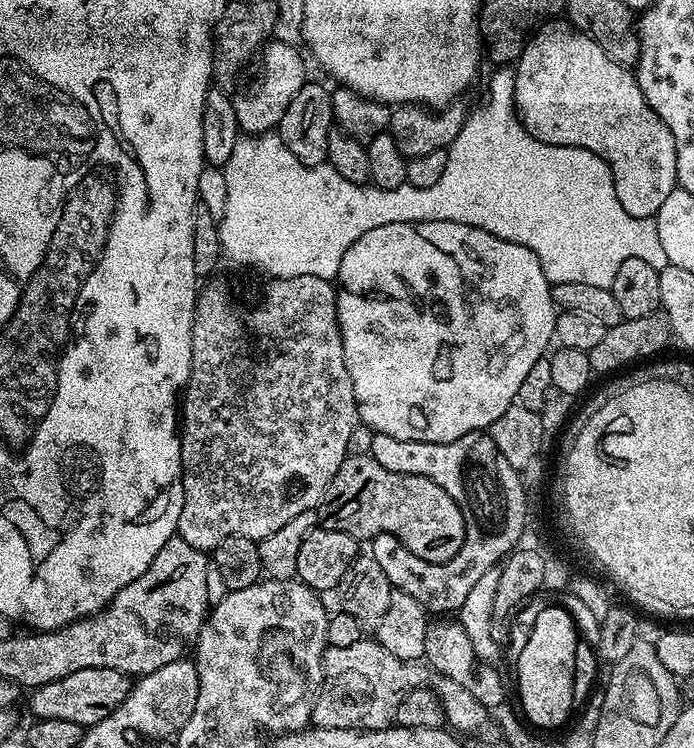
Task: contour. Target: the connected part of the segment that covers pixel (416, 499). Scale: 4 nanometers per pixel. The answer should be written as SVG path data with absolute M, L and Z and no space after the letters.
M370 454L347 456L342 466L338 466L338 474L334 474L326 494L320 500L318 524L326 530L342 530L342 534L350 534L357 542L371 542L378 534L388 532L398 538L398 542L402 542L410 554L431 564L447 564L455 560L463 553L466 538L464 512L458 502L454 502L454 498L450 498L450 494L438 486L438 482L425 476L386 470L386 466L379 464Z

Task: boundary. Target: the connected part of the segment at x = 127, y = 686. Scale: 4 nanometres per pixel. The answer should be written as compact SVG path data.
M91 668L90 670L74 670L74 674L66 674L66 678L58 678L54 682L46 682L31 689L28 708L35 719L63 718L65 722L78 722L91 726L102 722L126 698L132 688L133 681L118 670L109 668Z

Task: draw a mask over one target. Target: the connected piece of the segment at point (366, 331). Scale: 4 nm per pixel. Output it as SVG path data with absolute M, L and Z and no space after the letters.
M433 220L417 224L390 222L386 226L376 226L374 230L362 234L362 238L358 238L358 242L354 242L350 250L346 250L336 280L339 288L336 294L336 313L346 354L346 370L350 374L350 382L354 382L354 398L360 423L370 426L375 433L390 434L390 438L441 444L454 442L471 432L487 430L511 404L516 403L518 386L522 386L522 381L534 362L545 359L549 351L548 343L551 345L556 335L558 309L552 301L553 285L548 283L534 250L518 246L516 242L506 242L478 226Z

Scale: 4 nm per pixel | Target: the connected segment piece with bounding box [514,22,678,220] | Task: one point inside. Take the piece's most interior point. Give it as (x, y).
(569, 91)

